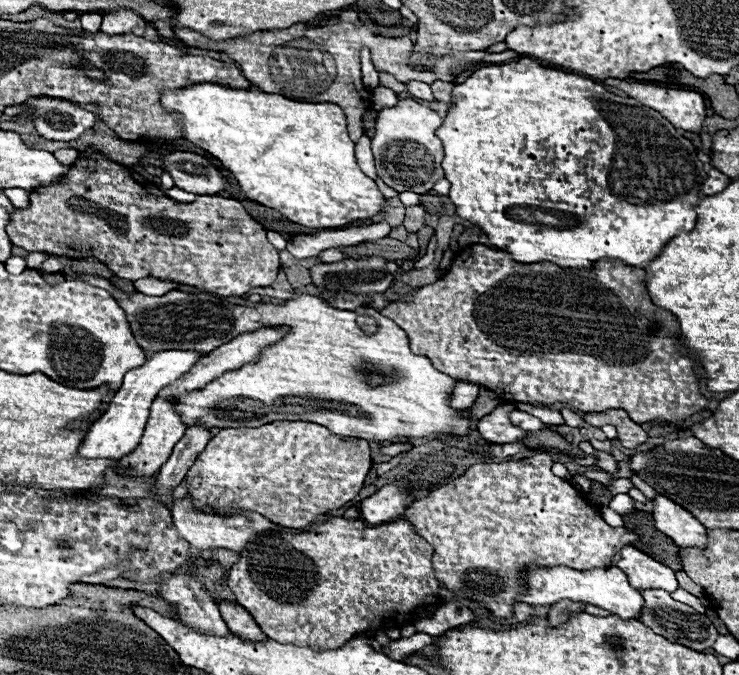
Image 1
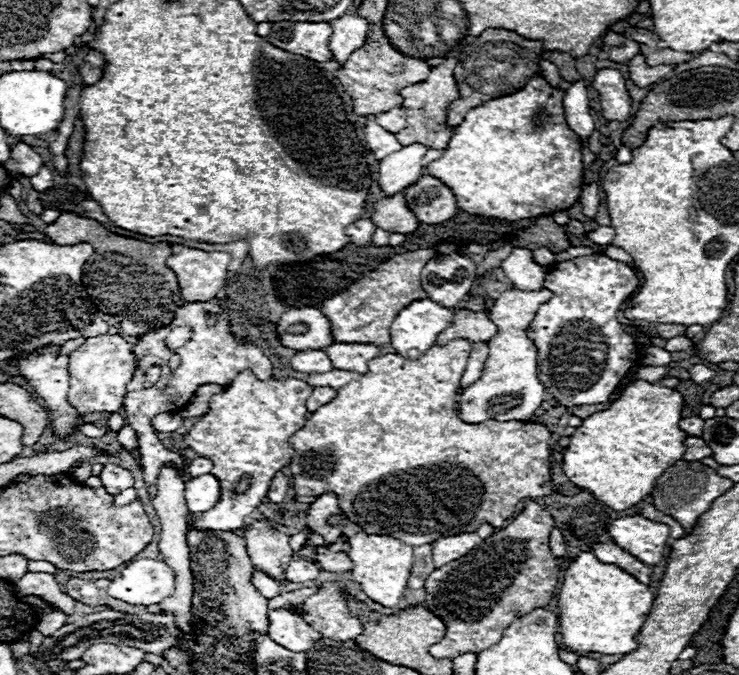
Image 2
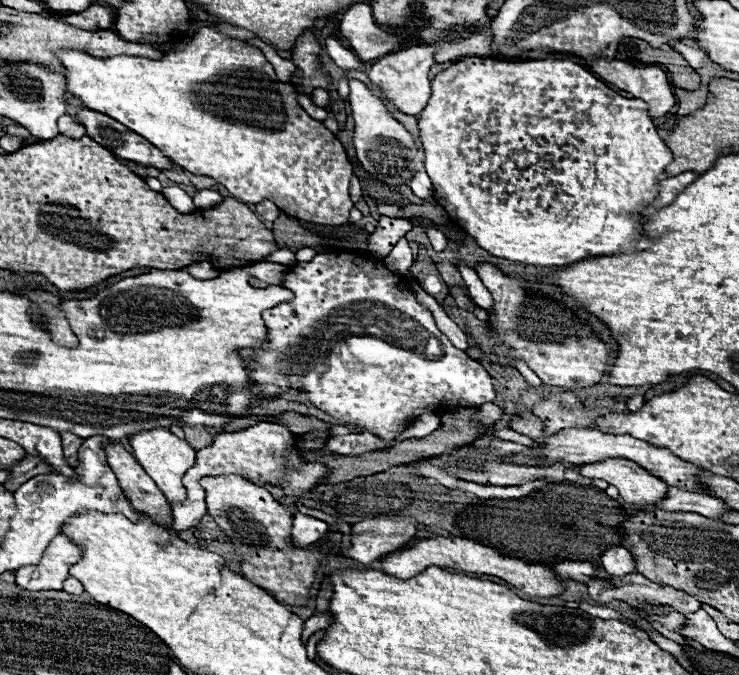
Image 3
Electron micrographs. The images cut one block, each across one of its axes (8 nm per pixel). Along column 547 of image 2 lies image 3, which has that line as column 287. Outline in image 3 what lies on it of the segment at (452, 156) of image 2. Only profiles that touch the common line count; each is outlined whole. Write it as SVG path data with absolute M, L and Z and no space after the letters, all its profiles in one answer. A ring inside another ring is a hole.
M202 26L184 50L174 46L162 60L140 56L94 58L76 50L60 50L58 58L68 70L66 80L70 94L80 98L86 108L102 112L132 132L138 132L184 170L214 178L242 202L258 204L272 200L282 212L298 220L330 226L348 222L350 210L354 208L350 200L350 178L354 170L342 144L322 122L304 112L298 104L294 84L280 82L272 64L266 62L258 48Z

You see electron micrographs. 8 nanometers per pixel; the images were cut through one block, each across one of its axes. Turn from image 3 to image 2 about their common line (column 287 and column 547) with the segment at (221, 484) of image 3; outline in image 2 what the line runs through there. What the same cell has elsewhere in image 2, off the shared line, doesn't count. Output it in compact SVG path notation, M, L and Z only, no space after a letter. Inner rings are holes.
M528 502L524 510L506 526L494 532L490 538L482 540L468 556L438 568L426 580L426 600L424 606L440 616L446 624L446 636L438 644L430 648L436 658L456 658L462 652L480 652L500 642L504 630L520 616L528 614L534 608L548 606L556 586L560 584L560 570L556 566L556 558L550 552L550 532L556 528L556 522L548 510L544 510L536 502Z

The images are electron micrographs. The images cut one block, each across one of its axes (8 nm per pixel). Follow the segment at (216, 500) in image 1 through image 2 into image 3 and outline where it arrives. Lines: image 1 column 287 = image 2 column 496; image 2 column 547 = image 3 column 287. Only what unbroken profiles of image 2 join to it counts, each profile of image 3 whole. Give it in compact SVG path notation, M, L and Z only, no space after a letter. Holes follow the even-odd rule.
M258 422L256 426L242 428L236 432L220 432L214 436L214 442L208 448L196 452L196 464L186 472L184 486L188 498L180 504L172 504L174 530L182 532L196 526L206 510L206 492L200 484L206 476L220 474L236 474L252 482L268 482L284 490L286 496L300 496L316 488L328 474L326 464L322 462L304 462L296 448L296 434L292 434L286 426L274 422Z

